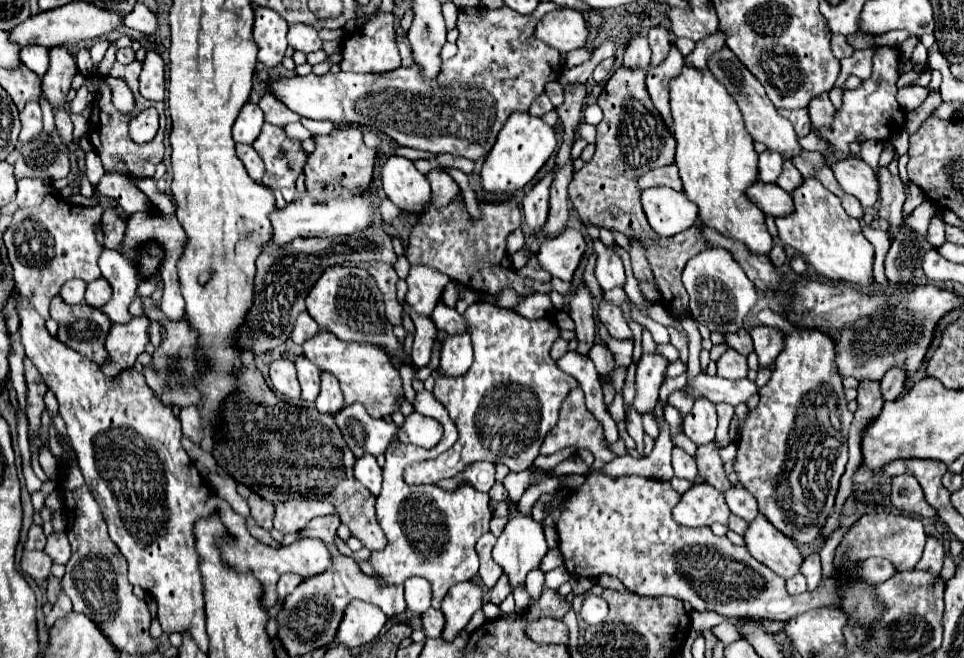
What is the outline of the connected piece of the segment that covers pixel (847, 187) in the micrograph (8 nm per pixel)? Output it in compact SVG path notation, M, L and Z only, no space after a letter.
M844 158L830 162L830 168L844 188L844 192L856 196L862 206L874 206L878 198L878 182L872 168L860 158Z

